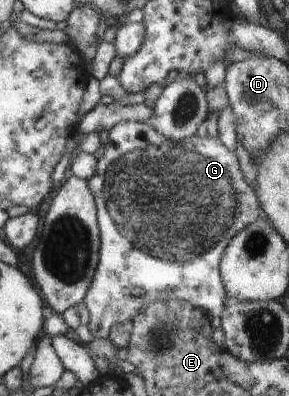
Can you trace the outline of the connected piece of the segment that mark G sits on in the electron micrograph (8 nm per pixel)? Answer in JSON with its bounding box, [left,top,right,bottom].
[83,121,263,337]

